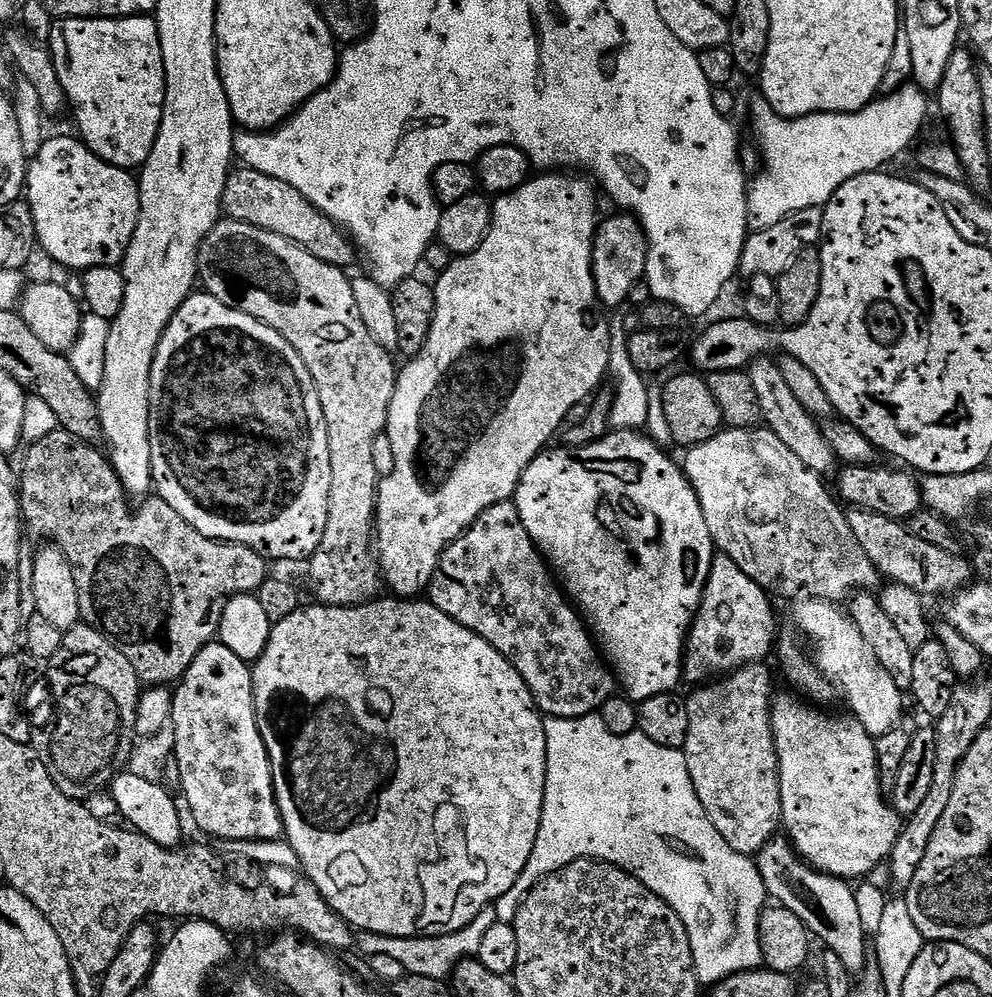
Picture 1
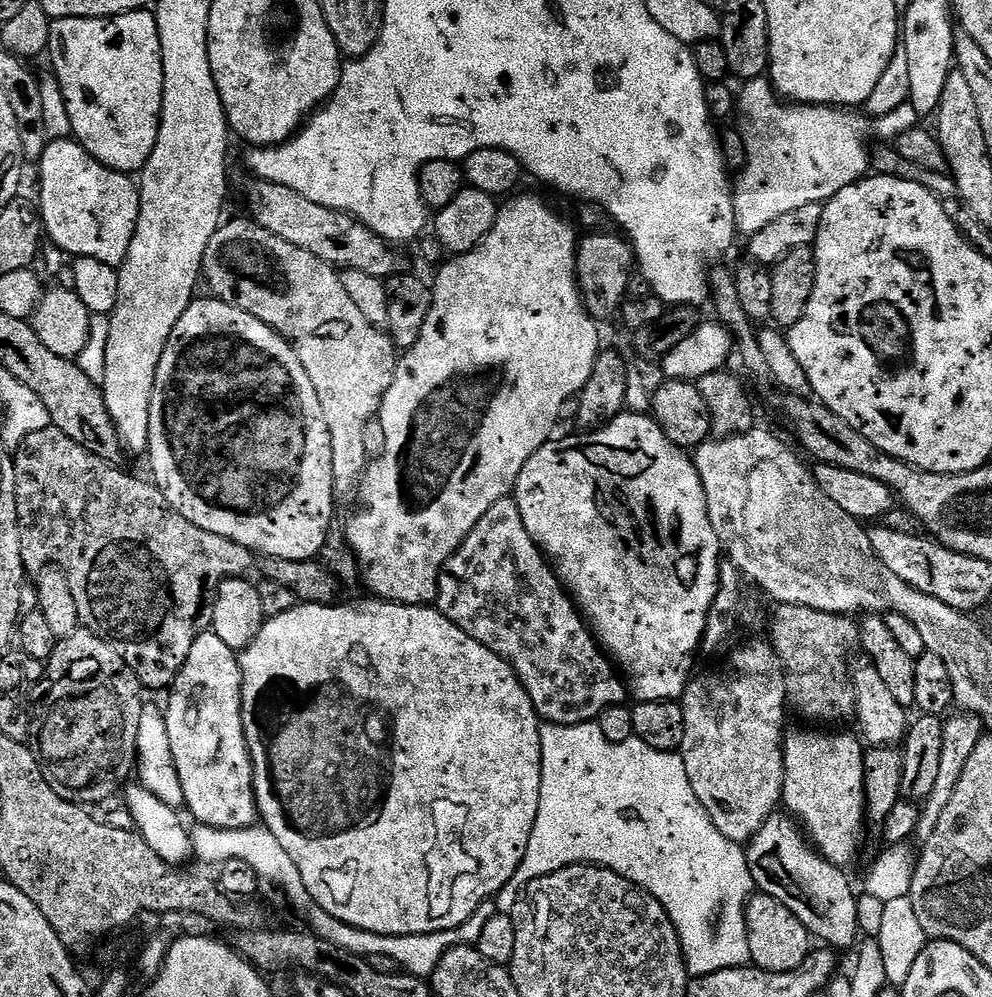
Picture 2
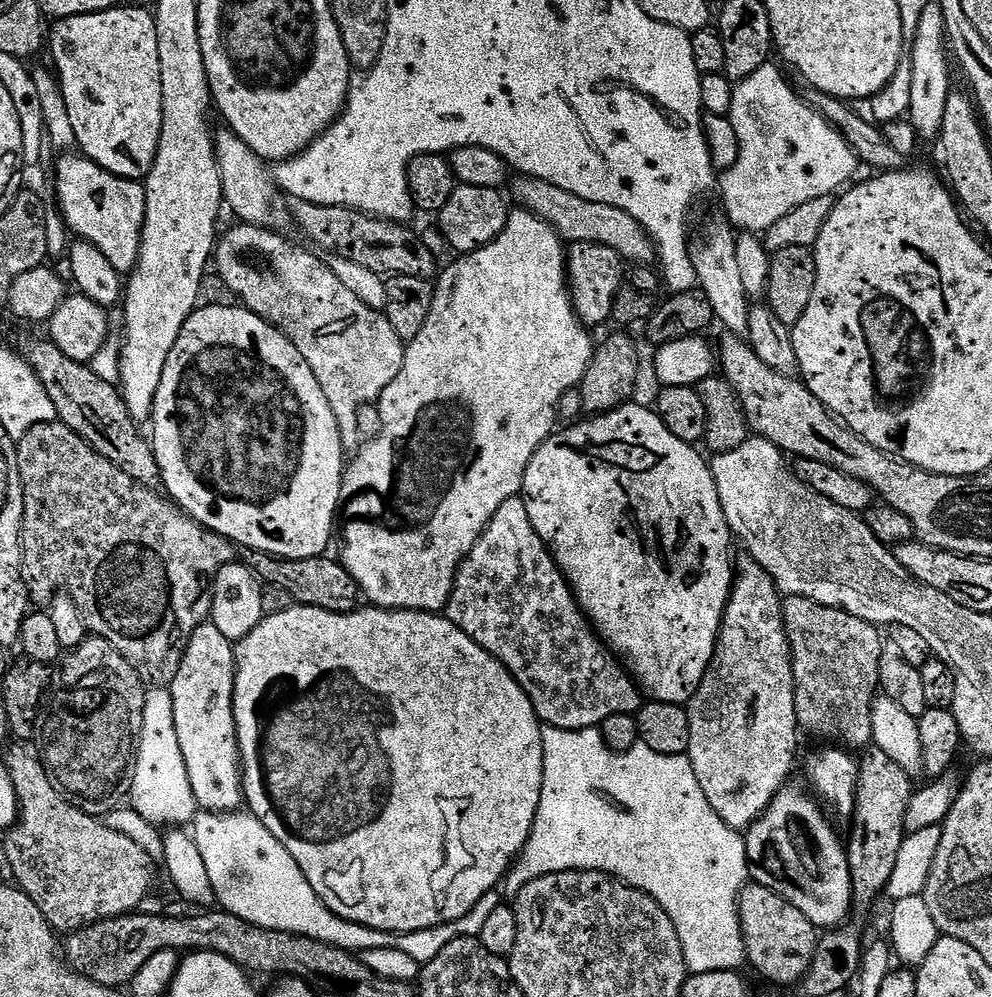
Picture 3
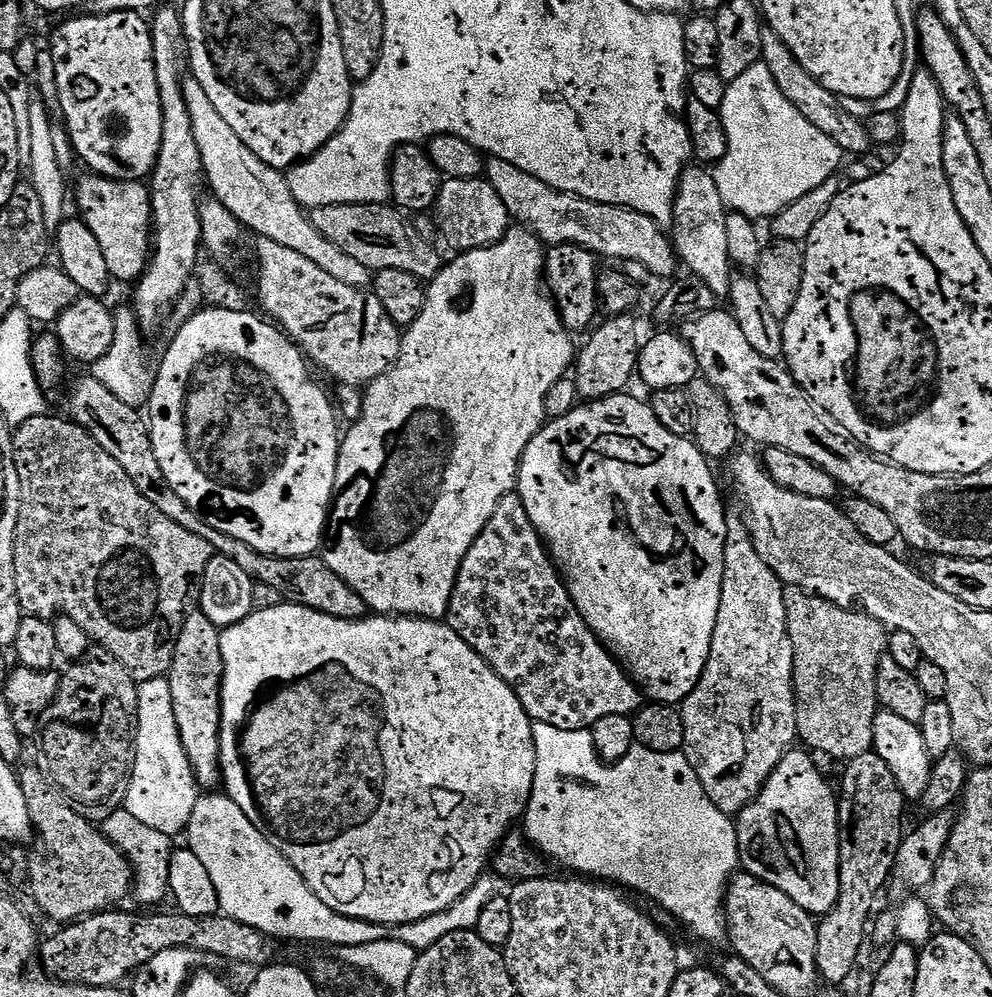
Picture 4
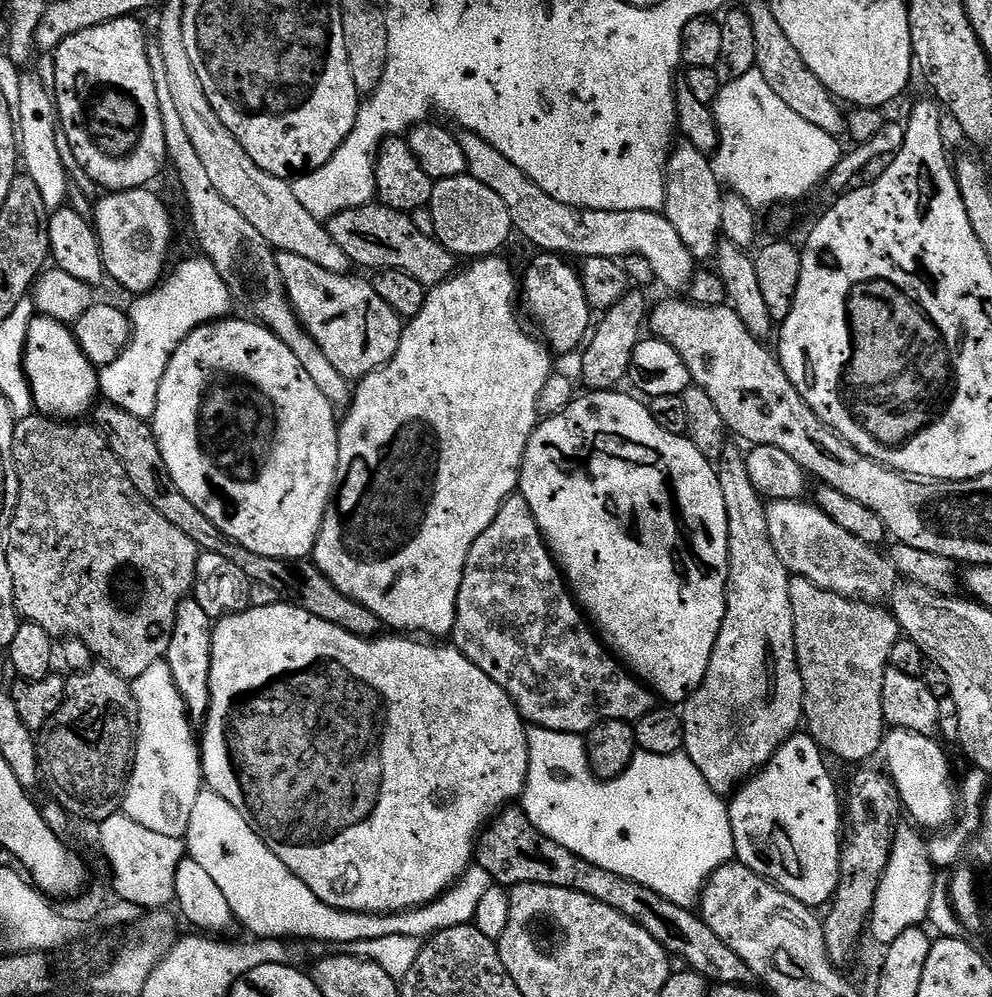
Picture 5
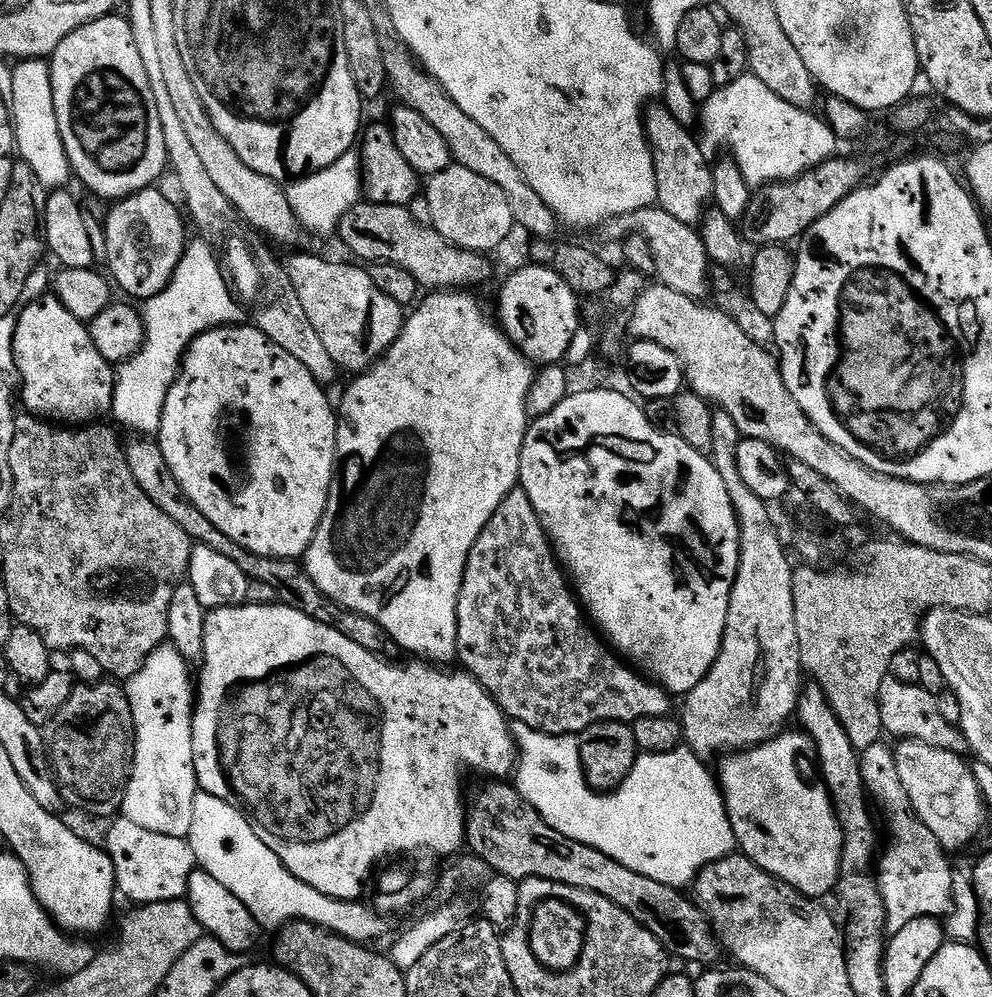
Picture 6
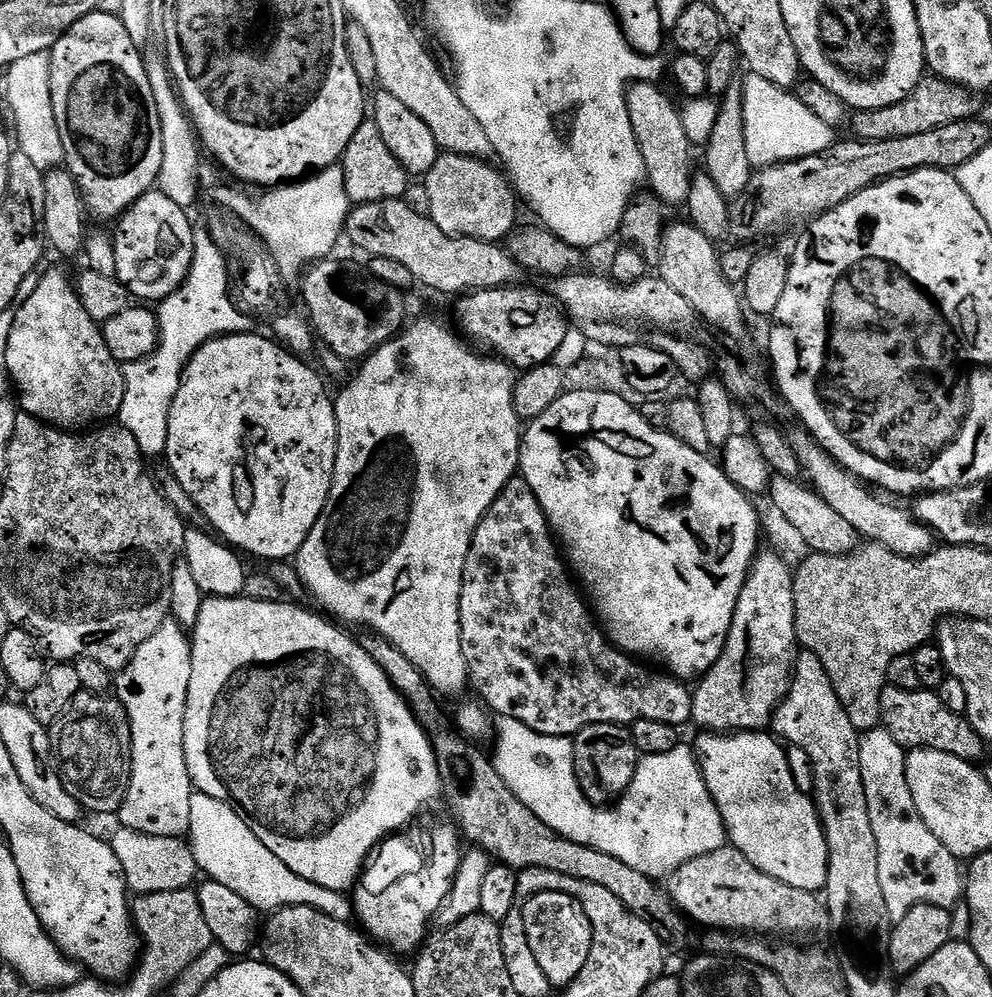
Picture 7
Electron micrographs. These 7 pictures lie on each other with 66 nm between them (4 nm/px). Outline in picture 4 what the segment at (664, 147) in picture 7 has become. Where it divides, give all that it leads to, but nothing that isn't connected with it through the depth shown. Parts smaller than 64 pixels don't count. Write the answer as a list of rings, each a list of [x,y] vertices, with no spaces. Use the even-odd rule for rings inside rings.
[[[689,166],[684,169],[680,176],[680,181],[676,184],[676,201],[672,211],[672,224],[676,228],[674,232],[674,247],[679,263],[688,267],[687,271],[693,276],[697,276],[718,298],[727,297],[732,286],[734,275],[734,265],[728,257],[726,240],[726,220],[729,210],[724,207],[722,197],[718,192],[718,185],[713,173],[704,166]]]

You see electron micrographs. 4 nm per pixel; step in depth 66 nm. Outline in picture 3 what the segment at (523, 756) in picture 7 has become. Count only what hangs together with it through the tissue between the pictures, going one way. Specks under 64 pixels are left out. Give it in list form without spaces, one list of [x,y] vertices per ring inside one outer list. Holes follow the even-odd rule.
[[[545,727],[541,731],[540,738],[544,747],[544,769],[542,770],[542,784],[540,801],[536,810],[536,817],[532,823],[532,832],[528,835],[528,841],[522,855],[513,863],[507,877],[507,883],[513,884],[513,889],[525,888],[530,882],[534,882],[543,876],[558,874],[559,872],[604,872],[608,876],[628,884],[631,888],[642,890],[650,894],[666,910],[670,922],[674,922],[678,942],[682,946],[684,966],[689,973],[697,972],[731,972],[739,969],[745,963],[744,936],[740,933],[740,916],[738,901],[740,891],[749,883],[748,855],[744,849],[744,836],[737,829],[726,826],[718,814],[706,802],[706,794],[702,794],[702,786],[698,786],[698,780],[694,778],[694,770],[690,766],[687,755],[667,756],[650,750],[642,743],[635,743],[624,752],[613,752],[600,735],[599,727],[583,728],[577,732],[571,732],[565,728]]]

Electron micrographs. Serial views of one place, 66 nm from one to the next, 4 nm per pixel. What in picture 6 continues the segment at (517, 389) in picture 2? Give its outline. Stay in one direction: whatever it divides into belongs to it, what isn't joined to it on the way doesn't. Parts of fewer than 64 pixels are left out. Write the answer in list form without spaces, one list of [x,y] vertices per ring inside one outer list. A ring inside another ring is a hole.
[[[436,290],[431,294],[425,295],[422,303],[415,309],[417,312],[414,313],[413,316],[411,313],[411,315],[405,319],[404,329],[400,331],[400,337],[388,347],[387,352],[385,352],[371,368],[359,373],[359,375],[353,379],[356,381],[345,390],[344,401],[338,404],[338,419],[336,421],[336,473],[332,476],[332,485],[328,491],[326,510],[322,514],[318,530],[310,542],[308,551],[305,552],[302,557],[304,569],[310,574],[310,578],[314,578],[314,586],[318,586],[318,590],[322,590],[322,594],[326,594],[326,598],[330,598],[336,607],[342,608],[346,612],[366,614],[366,618],[374,618],[374,622],[378,622],[378,626],[382,626],[382,630],[386,630],[389,641],[391,641],[395,647],[397,644],[398,647],[405,648],[408,652],[413,652],[413,654],[416,655],[413,657],[419,658],[424,662],[431,662],[436,666],[448,666],[451,660],[455,661],[457,659],[458,618],[456,617],[456,611],[458,610],[458,598],[462,590],[462,582],[464,581],[466,562],[470,558],[470,550],[474,546],[474,542],[478,542],[478,534],[482,534],[482,530],[486,526],[486,522],[490,522],[494,510],[498,510],[498,506],[502,506],[502,498],[506,498],[506,494],[510,494],[513,488],[519,485],[520,455],[522,454],[522,446],[524,445],[524,439],[528,433],[530,423],[527,414],[527,400],[531,392],[534,377],[533,365],[529,364],[525,356],[510,343],[507,336],[505,336],[501,330],[499,323],[490,315],[489,309],[487,312],[487,310],[480,305],[479,298],[471,296],[472,294],[473,293],[468,290]]]

